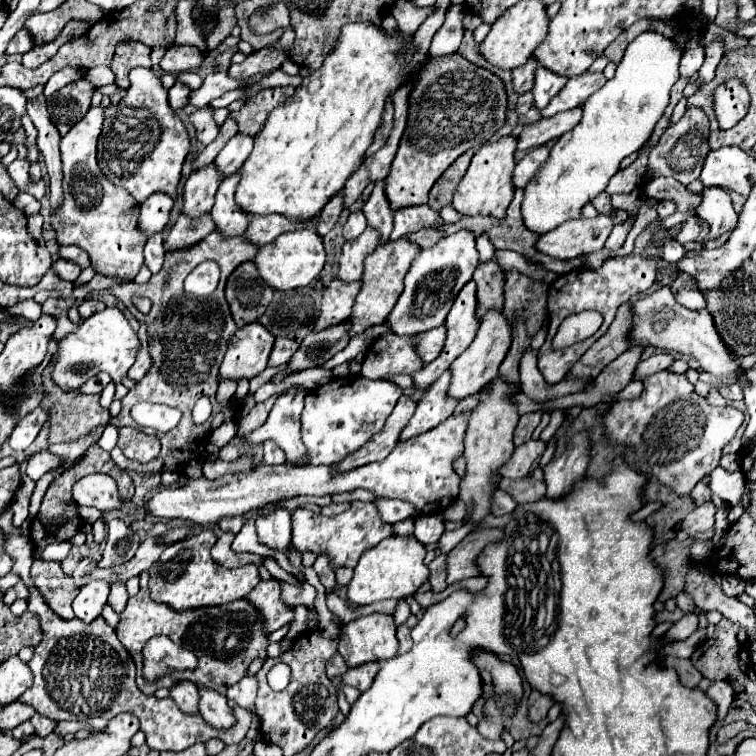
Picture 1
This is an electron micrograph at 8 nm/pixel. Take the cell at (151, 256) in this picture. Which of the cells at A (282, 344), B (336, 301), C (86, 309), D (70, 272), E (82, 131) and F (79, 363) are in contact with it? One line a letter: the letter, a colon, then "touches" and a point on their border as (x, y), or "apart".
A: apart
B: apart
C: apart
D: apart
E: touches (143, 249)
F: apart

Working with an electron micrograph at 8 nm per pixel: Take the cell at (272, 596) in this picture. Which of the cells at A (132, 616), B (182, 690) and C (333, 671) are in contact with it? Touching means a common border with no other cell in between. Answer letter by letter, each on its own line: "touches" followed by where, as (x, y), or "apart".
A: touches (260, 612)
B: apart
C: apart

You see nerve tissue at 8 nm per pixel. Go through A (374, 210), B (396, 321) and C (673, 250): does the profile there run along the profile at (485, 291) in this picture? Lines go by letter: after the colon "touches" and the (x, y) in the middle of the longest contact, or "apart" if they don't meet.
A: apart
B: touches (475, 270)
C: apart

